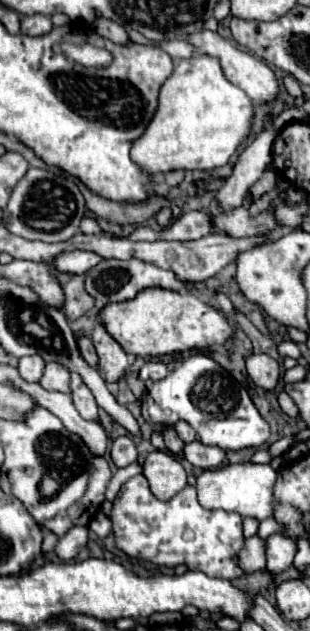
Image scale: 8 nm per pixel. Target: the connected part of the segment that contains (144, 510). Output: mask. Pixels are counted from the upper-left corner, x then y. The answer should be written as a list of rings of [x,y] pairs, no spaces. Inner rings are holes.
[[[138,474],[138,476],[134,476],[134,478],[130,478],[128,482],[122,484],[122,488],[120,488],[120,492],[116,494],[116,500],[114,500],[110,520],[112,520],[116,546],[122,552],[126,552],[130,558],[136,558],[136,560],[142,560],[142,562],[152,562],[156,566],[188,564],[190,570],[200,570],[200,572],[210,574],[214,578],[238,578],[242,574],[242,570],[236,566],[236,552],[244,546],[242,518],[234,512],[202,508],[196,500],[196,490],[192,486],[186,486],[168,502],[160,502],[150,492],[146,478],[142,474]]]

